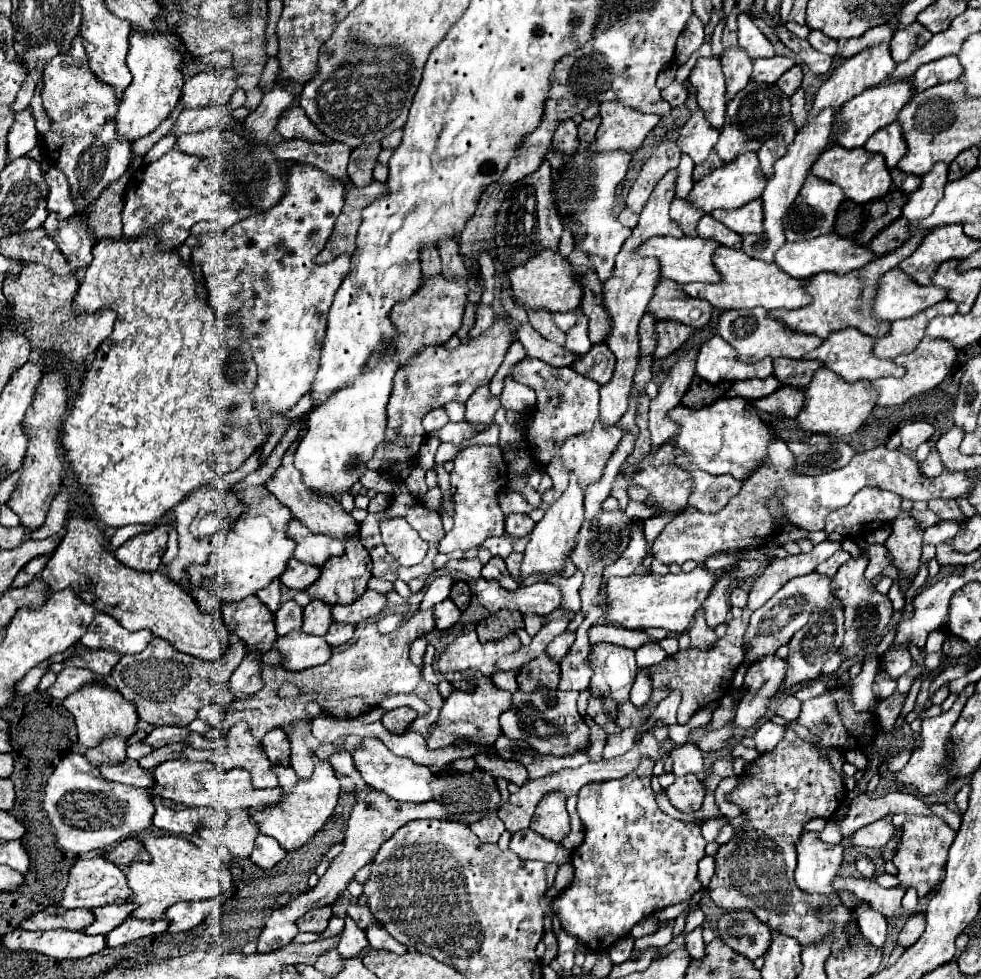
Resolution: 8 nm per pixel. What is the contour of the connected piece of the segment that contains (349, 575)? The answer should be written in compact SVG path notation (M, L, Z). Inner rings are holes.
M348 539L346 541L346 553L342 557L332 557L324 563L322 567L322 575L318 581L314 581L310 587L308 587L308 595L310 599L320 599L324 601L326 605L338 605L338 603L344 603L344 605L350 605L352 601L356 601L356 597L362 597L366 593L366 585L368 585L368 579L372 577L372 569L370 569L370 555L368 551L364 549L364 545L360 545L360 541L354 541L354 539Z

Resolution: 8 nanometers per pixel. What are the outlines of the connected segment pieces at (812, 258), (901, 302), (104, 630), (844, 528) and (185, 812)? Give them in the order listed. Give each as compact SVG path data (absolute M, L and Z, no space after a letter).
M828 233L828 235L818 235L814 239L802 239L802 241L794 241L794 243L784 243L778 251L776 251L776 265L786 271L792 277L804 279L804 277L812 277L820 271L834 271L838 275L862 269L864 265L868 265L870 261L874 261L876 255L866 247L866 245L858 245L856 239L850 237L840 237L836 233Z
M892 269L882 277L874 299L874 317L896 321L912 317L946 299L944 289L934 285L916 285L912 277L904 277L900 269Z
M98 613L94 617L92 625L80 639L84 647L112 651L118 655L136 655L144 651L150 641L152 641L152 633L148 631L130 633L120 623L116 623L114 617L104 615L104 613Z
M862 489L850 505L832 511L826 519L826 533L840 533L846 539L860 539L880 525L892 523L900 513L900 497L880 489Z
M154 797L156 815L154 825L158 829L170 831L170 833L186 833L192 835L200 829L202 821L208 817L206 807L186 807L176 805L174 801L164 801L164 797Z

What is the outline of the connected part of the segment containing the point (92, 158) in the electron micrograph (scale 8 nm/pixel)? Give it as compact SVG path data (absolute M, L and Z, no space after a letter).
M76 37L72 41L72 51L66 55L56 55L44 65L44 89L42 89L42 101L44 111L50 119L50 131L40 137L40 147L46 153L46 157L58 167L64 169L64 175L68 177L68 185L72 189L72 201L76 215L86 215L86 209L96 203L96 199L102 195L102 191L120 179L130 165L130 149L132 143L120 141L116 137L116 111L120 101L116 101L112 87L100 83L94 73L88 67L88 57L84 53L82 39Z

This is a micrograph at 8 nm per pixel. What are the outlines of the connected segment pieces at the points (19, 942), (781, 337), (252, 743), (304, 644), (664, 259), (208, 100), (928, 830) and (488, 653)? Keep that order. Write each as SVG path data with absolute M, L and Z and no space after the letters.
M16 929L8 933L2 943L10 951L36 951L58 961L84 959L100 953L106 947L104 935L86 935L82 931L24 931Z
M760 307L724 311L718 321L718 335L738 351L738 359L744 363L758 363L764 357L802 359L806 353L810 353L824 341L822 337L810 335L810 333L796 333L786 325L780 325L780 321L776 321L774 317L768 317L768 311Z
M238 723L228 731L226 753L218 753L216 749L186 747L184 757L190 761L212 761L226 769L246 769L252 775L254 787L278 787L278 777L272 771L272 763L268 761L260 741L252 737L248 723Z
M294 631L276 639L276 649L282 653L282 667L288 671L302 671L324 665L332 657L332 647L324 637Z
M683 236L680 239L676 237L654 237L648 239L636 253L640 255L654 255L660 261L662 267L662 277L672 279L676 283L720 283L720 273L716 271L716 267L712 265L712 253L716 251L716 247L720 247L718 241L710 241L710 239L700 239L700 237Z
M228 67L224 71L208 71L186 79L180 103L184 109L226 105L236 89L238 85L234 67Z
M909 815L902 828L902 849L894 855L894 863L898 867L898 879L902 881L902 889L914 887L918 897L930 895L940 883L944 863L948 857L948 849L956 836L956 832L940 817Z
M468 631L460 637L456 637L454 643L450 643L446 647L446 651L440 655L438 659L438 667L440 667L440 673L444 673L444 677L456 687L456 689L464 689L464 691L472 691L474 689L474 673L480 673L484 677L492 677L494 673L498 673L496 669L496 661L502 657L502 655L508 655L508 653L516 653L518 649L522 647L518 635L510 635L510 637L504 637L500 641L490 641L490 643L480 643L478 641L478 635L476 631Z

